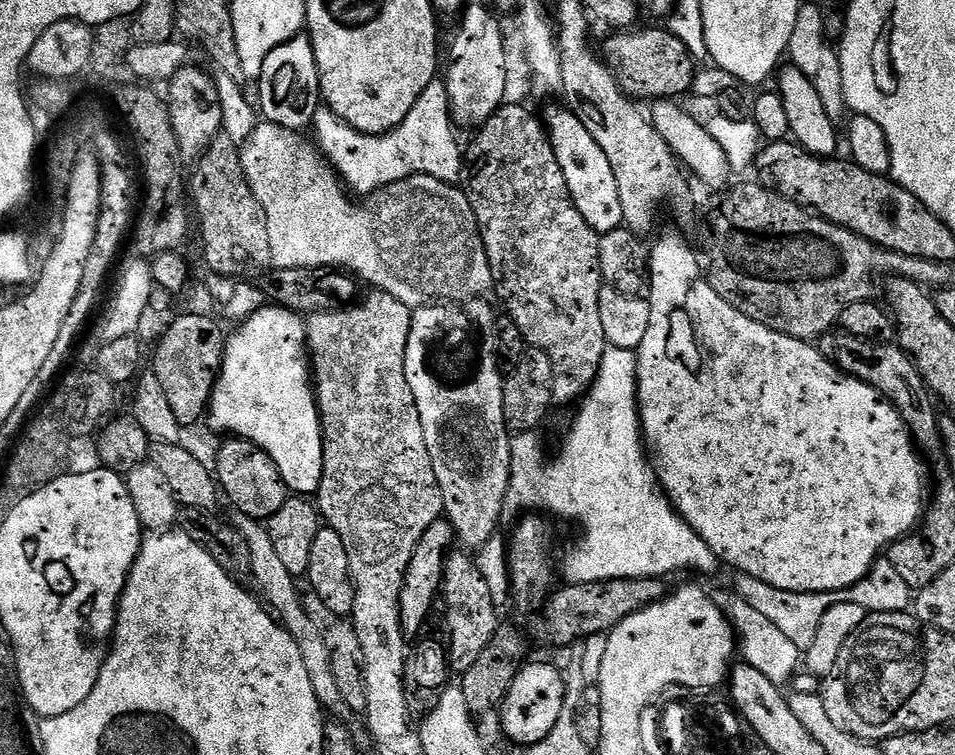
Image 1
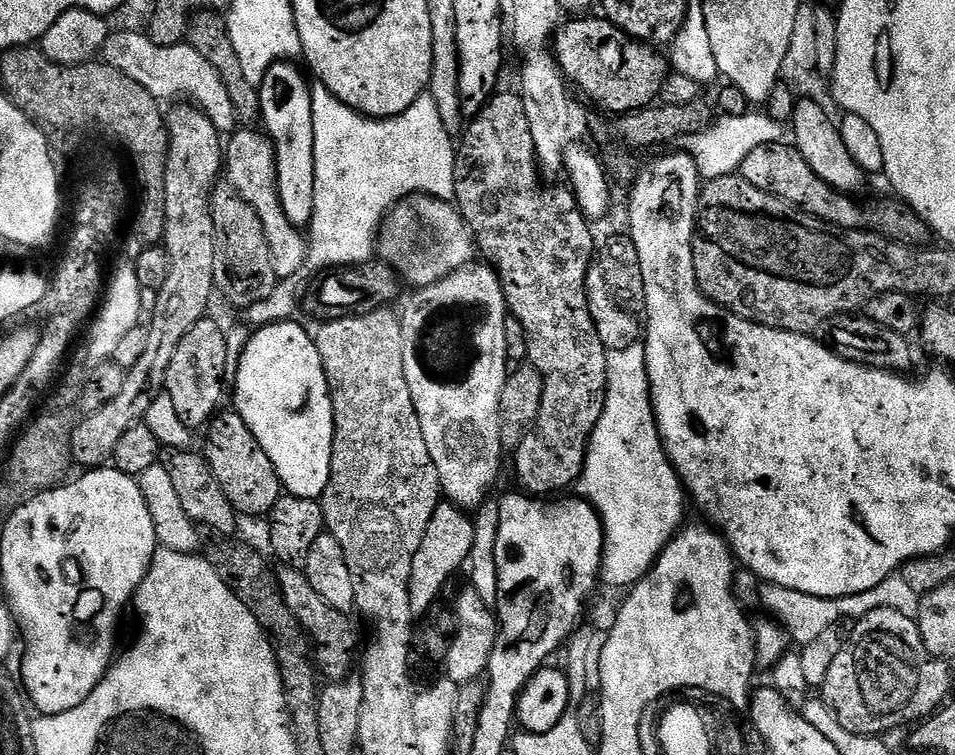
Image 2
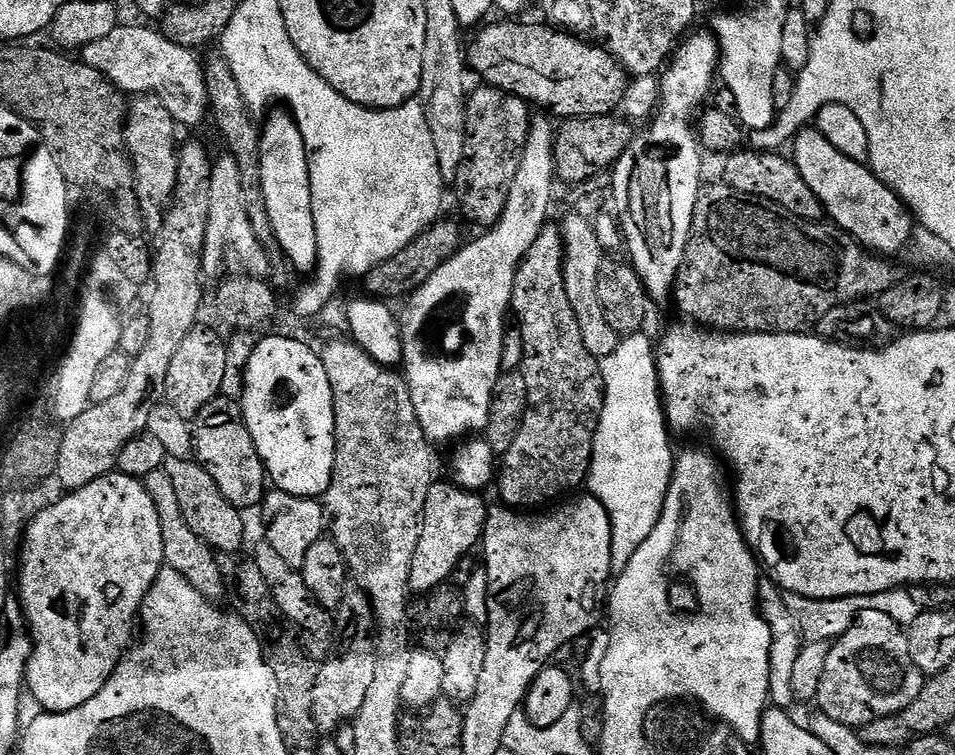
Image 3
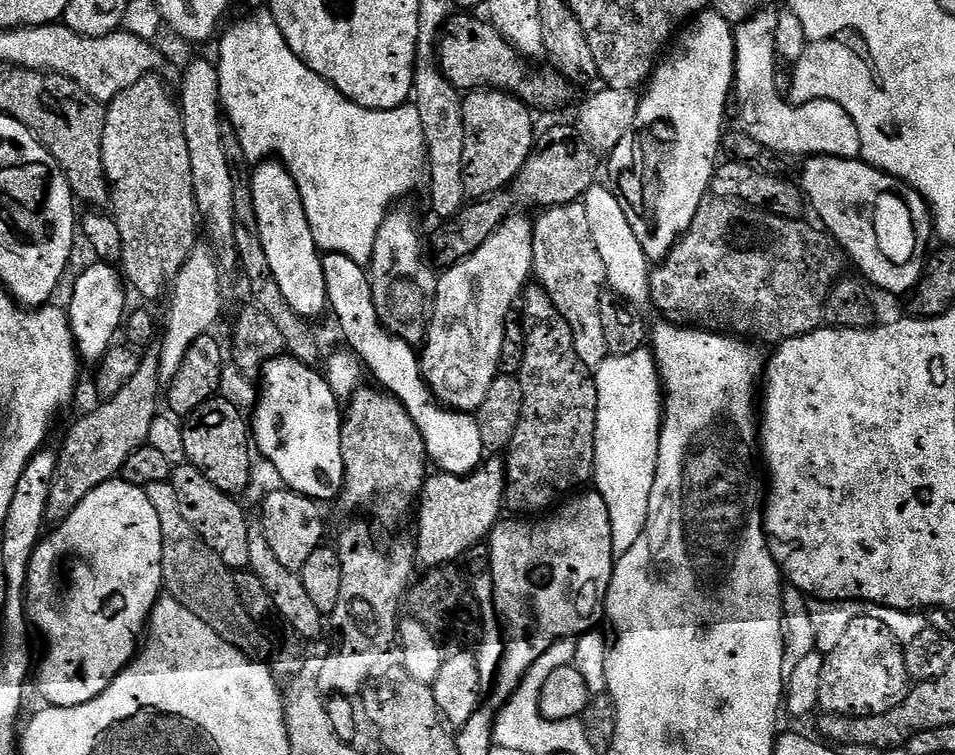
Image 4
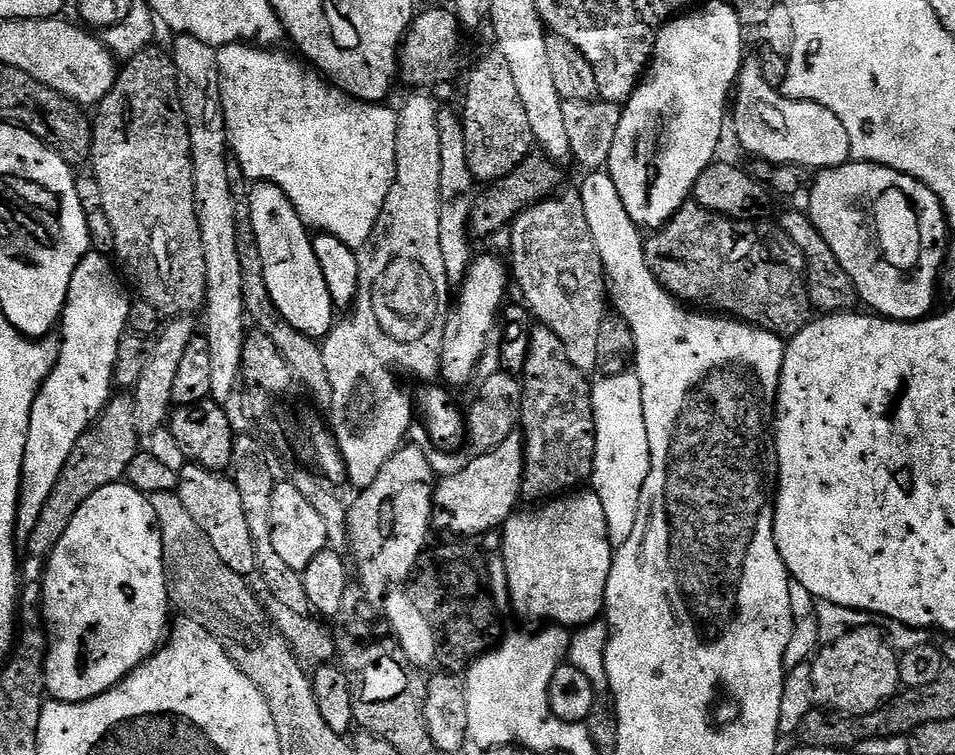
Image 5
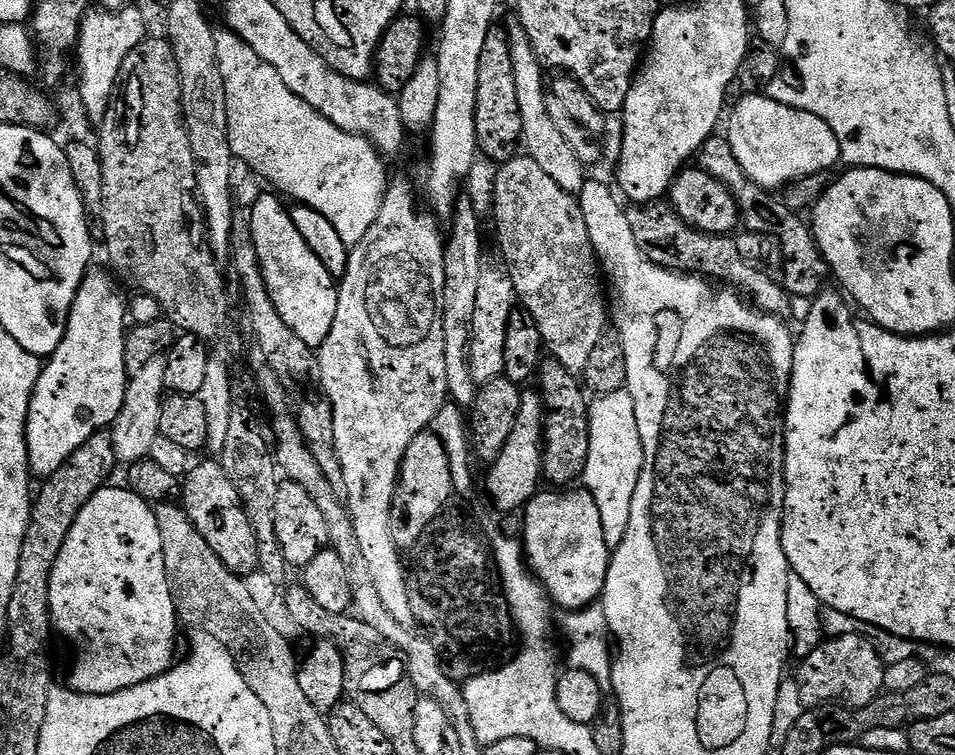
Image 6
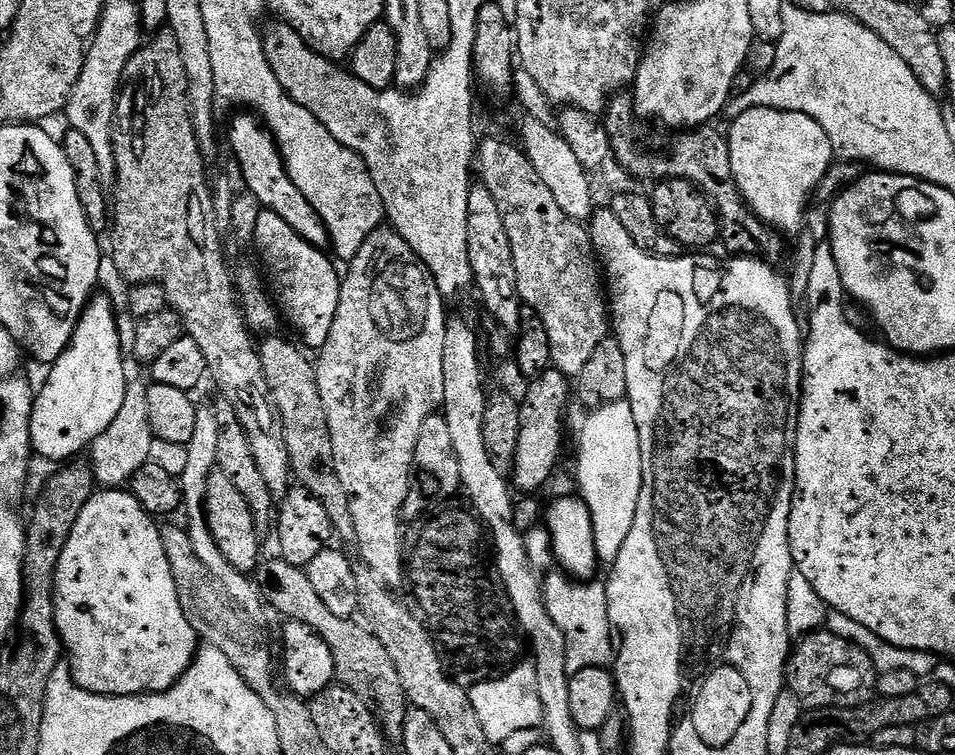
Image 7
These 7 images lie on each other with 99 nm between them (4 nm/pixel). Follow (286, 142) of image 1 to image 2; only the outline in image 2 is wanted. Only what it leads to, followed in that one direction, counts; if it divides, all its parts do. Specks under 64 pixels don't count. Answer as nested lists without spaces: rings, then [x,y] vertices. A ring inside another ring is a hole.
[[[237,130],[227,137],[226,140],[226,180],[236,189],[238,195],[251,204],[253,210],[264,227],[266,242],[270,246],[270,262],[274,262],[274,274],[280,280],[291,280],[304,266],[304,259],[308,253],[306,236],[303,231],[297,230],[288,223],[284,211],[280,209],[280,199],[276,193],[276,151],[272,149],[271,139],[263,131]],[[417,194],[403,196],[384,217],[376,238],[376,252],[379,259],[386,261],[400,275],[405,285],[413,284],[411,287],[419,290],[446,278],[451,272],[469,267],[478,249],[475,240],[472,239],[472,231],[468,228],[455,203]]]

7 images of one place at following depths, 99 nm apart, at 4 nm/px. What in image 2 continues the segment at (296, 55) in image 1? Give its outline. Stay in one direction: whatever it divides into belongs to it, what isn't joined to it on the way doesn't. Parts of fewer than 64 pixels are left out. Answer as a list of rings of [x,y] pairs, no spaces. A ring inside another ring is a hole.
[[[290,62],[270,65],[258,91],[260,120],[276,151],[276,193],[280,209],[293,228],[304,230],[311,225],[314,214],[314,122],[310,84],[294,67]]]

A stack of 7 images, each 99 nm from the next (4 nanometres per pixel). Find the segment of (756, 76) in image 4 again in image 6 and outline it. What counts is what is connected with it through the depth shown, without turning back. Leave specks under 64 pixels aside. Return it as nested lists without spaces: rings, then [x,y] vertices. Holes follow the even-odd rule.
[[[752,94],[744,95],[741,101],[731,109],[727,117],[728,129],[726,135],[730,146],[734,150],[734,158],[738,166],[742,166],[744,173],[760,188],[780,190],[807,176],[813,176],[819,172],[835,169],[835,164],[841,163],[838,138],[834,138],[834,130],[826,126],[822,118],[818,118],[809,112],[797,112],[795,110],[782,110],[781,104],[767,98],[755,100]]]

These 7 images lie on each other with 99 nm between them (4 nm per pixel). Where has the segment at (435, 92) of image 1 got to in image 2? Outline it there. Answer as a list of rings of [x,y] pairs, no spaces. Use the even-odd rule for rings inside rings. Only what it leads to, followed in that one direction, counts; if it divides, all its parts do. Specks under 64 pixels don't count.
[[[316,86],[312,91],[312,121],[314,122],[314,214],[306,236],[308,253],[303,271],[320,274],[325,270],[347,268],[350,264],[365,264],[376,252],[376,238],[385,216],[403,196],[433,196],[455,201],[454,170],[457,145],[452,145],[450,133],[442,126],[438,106],[430,94],[419,98],[402,114],[378,120],[363,116],[346,106],[330,90]]]

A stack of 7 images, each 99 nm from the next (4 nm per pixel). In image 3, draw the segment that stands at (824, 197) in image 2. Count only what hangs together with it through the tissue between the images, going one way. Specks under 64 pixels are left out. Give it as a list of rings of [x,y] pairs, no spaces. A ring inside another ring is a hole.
[[[737,150],[727,157],[724,164],[723,183],[728,184],[734,190],[738,190],[747,196],[757,196],[763,200],[769,200],[789,212],[792,216],[797,216],[803,220],[814,220],[817,222],[825,219],[826,213],[822,202],[806,186],[802,174],[798,174],[795,164],[787,155],[779,156],[779,151],[764,150],[768,152],[744,152]]]

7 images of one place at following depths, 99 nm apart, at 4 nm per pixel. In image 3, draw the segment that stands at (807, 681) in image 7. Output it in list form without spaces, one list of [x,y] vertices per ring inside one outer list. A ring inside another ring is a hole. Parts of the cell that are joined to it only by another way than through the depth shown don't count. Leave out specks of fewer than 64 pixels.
[[[882,610],[859,612],[846,634],[828,649],[822,686],[815,703],[819,711],[855,730],[878,718],[906,710],[924,689],[926,677],[910,658],[908,633]]]

